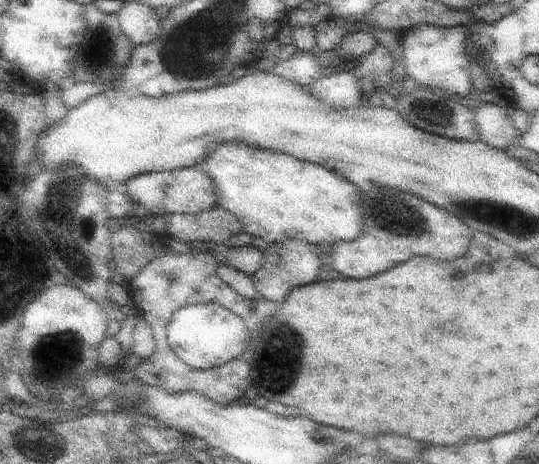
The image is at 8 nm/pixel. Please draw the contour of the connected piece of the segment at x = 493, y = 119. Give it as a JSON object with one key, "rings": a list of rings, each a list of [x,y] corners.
{"rings":[[[488,102],[473,108],[472,111],[478,128],[476,138],[486,145],[506,153],[515,144],[521,145],[523,135],[516,129],[506,107]]]}

